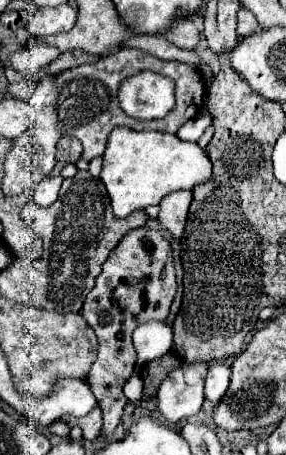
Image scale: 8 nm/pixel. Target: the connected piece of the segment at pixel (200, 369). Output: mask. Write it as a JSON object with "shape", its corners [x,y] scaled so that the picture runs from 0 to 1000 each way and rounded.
{"shape":[[[636,800],[601,813],[545,862],[545,901],[580,932],[622,932],[699,905],[727,800]]]}

